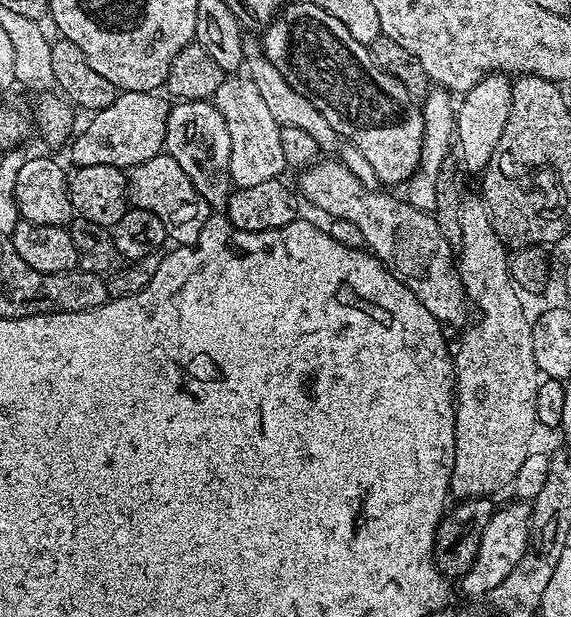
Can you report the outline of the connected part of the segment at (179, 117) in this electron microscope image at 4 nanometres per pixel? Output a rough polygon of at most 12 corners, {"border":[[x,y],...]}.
{"border":[[215,103],[169,107],[164,152],[213,213],[228,207],[227,135]]}

